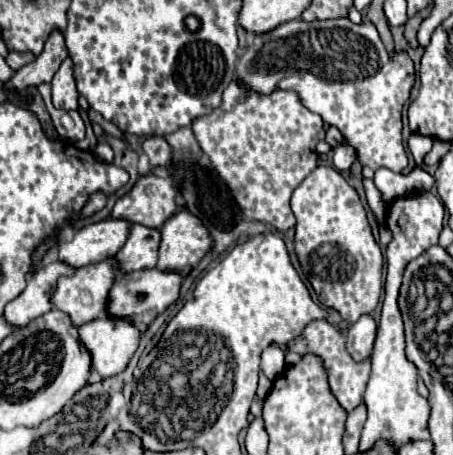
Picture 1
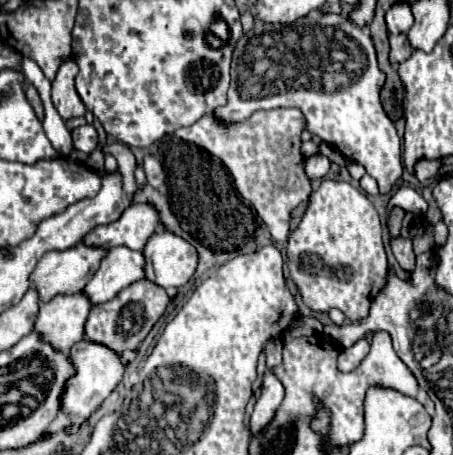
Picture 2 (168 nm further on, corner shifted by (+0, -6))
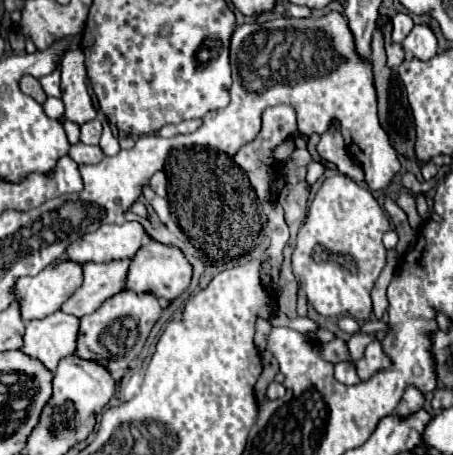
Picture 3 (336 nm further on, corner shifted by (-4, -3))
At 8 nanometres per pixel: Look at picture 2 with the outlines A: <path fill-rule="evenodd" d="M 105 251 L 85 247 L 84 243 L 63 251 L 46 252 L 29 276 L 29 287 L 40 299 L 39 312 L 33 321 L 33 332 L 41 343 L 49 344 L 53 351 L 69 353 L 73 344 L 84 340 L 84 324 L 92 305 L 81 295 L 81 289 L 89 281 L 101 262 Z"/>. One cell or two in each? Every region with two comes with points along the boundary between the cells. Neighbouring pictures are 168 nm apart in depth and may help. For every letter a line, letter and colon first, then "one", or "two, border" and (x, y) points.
A: two, border (80, 293), (76, 292), (70, 295), (58, 294), (48, 301), (40, 303)

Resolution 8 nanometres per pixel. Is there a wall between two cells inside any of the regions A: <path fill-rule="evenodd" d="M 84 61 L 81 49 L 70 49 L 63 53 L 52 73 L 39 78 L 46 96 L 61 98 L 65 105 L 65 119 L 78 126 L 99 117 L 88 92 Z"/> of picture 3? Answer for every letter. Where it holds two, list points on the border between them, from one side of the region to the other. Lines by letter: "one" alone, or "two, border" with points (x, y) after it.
A: two, border (60, 63), (59, 88), (61, 97)

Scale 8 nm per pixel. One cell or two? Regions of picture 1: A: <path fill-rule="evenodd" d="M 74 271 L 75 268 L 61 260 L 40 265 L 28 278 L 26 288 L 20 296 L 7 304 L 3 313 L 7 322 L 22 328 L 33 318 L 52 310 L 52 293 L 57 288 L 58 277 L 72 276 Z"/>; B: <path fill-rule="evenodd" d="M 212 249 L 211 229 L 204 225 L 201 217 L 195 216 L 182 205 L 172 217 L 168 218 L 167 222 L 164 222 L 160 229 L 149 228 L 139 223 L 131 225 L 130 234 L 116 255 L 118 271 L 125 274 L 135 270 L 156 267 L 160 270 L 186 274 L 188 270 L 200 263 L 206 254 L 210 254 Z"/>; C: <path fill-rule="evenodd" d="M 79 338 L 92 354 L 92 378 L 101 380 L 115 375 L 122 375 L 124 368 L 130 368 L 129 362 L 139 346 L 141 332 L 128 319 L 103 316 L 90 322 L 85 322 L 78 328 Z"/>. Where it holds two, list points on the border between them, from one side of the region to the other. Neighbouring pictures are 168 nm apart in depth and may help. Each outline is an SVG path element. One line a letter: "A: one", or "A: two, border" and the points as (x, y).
A: one
B: two, border (160, 229), (158, 248), (156, 266)
C: one

